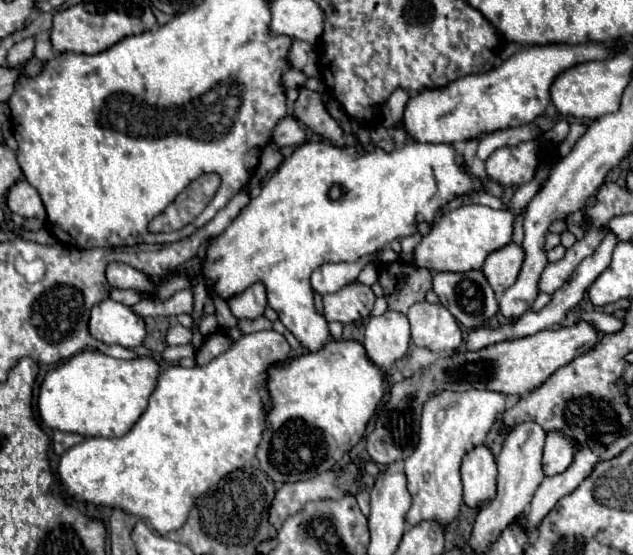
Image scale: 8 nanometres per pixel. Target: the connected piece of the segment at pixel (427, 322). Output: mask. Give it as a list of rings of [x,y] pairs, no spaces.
[[[418,302],[408,310],[412,328],[412,342],[432,352],[454,352],[462,346],[462,330],[458,322],[444,310],[444,306],[432,306]]]

